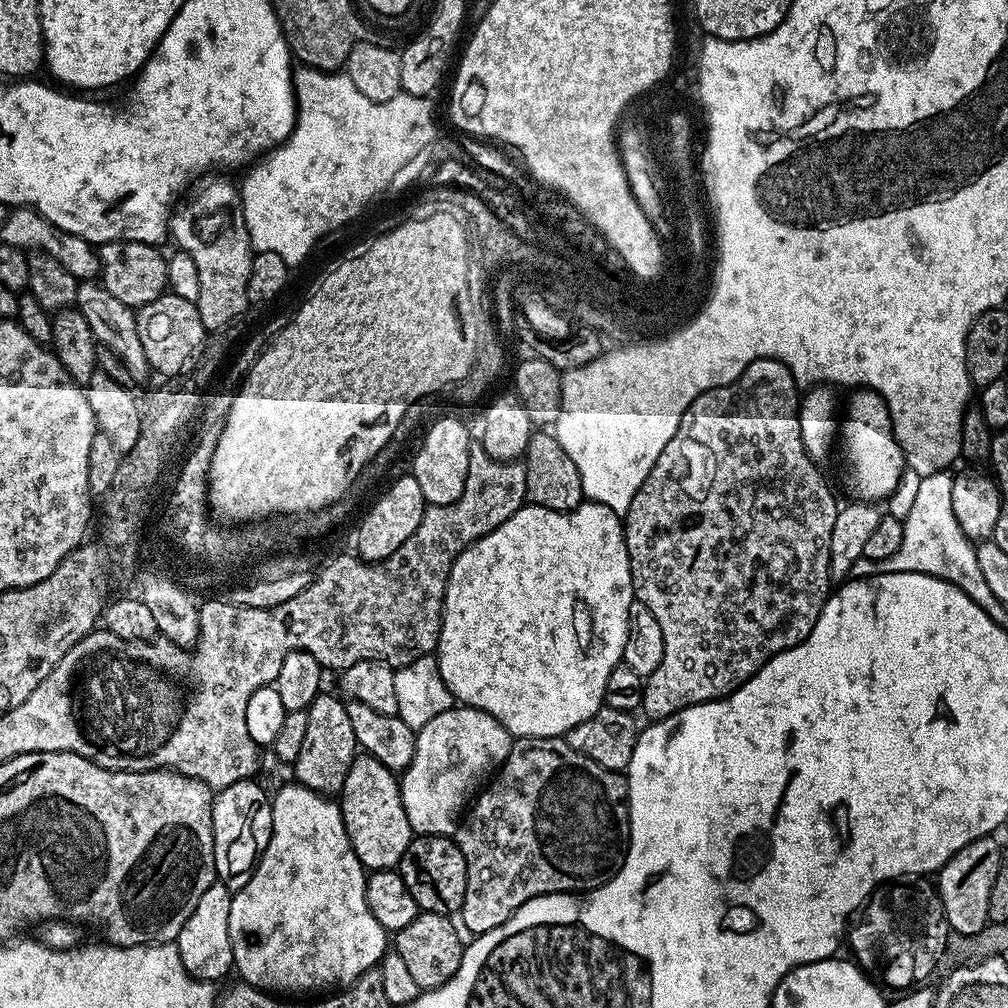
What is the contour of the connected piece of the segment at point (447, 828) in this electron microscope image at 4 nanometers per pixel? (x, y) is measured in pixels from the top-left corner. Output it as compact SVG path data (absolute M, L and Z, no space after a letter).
M467 706L447 708L419 728L414 758L399 777L402 806L413 833L451 837L470 801L510 754L513 739L493 716Z

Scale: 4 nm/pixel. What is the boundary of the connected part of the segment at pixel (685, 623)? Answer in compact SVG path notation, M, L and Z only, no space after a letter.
M755 360L754 362L750 362L748 369L744 371L737 380L729 384L723 384L717 388L706 390L701 396L694 398L694 402L690 402L686 414L682 414L682 422L678 422L676 436L670 438L670 442L666 442L666 450L662 450L662 454L658 454L658 462L654 462L654 466L650 470L646 482L642 482L642 486L634 494L634 502L630 502L627 512L623 513L622 516L624 541L626 542L626 550L628 551L630 574L632 575L632 591L635 599L640 600L642 606L646 606L646 610L650 610L650 614L654 614L654 619L657 620L658 626L662 626L664 657L662 658L662 662L658 662L658 670L654 670L654 674L650 674L646 677L644 682L642 712L645 712L645 714L649 716L647 718L649 721L655 722L662 718L666 718L670 714L674 714L686 706L694 706L695 704L706 702L707 700L720 700L723 696L729 696L734 690L738 690L742 687L751 676L754 676L756 671L758 671L769 658L776 656L780 652L786 651L787 648L798 646L802 640L812 633L820 617L820 611L824 608L824 602L830 595L830 579L828 574L830 570L830 534L833 533L834 520L838 509L836 496L832 493L832 488L828 485L827 478L820 473L820 468L821 465L809 456L806 446L802 442L798 385L794 377L792 377L791 370L782 362L778 362L777 360Z

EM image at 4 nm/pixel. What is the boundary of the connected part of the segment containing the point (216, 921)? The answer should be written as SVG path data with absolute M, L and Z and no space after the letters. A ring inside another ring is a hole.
M219 882L211 884L198 898L194 914L186 918L182 930L176 935L175 945L182 958L182 966L195 980L217 982L229 971L233 971L232 943L230 942L230 906L232 891Z

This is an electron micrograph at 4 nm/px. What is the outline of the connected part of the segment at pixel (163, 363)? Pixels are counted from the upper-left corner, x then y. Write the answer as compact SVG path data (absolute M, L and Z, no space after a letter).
M171 294L160 296L154 302L138 309L136 326L149 369L153 373L161 372L164 376L176 376L187 364L189 367L190 361L199 353L206 335L195 303Z

